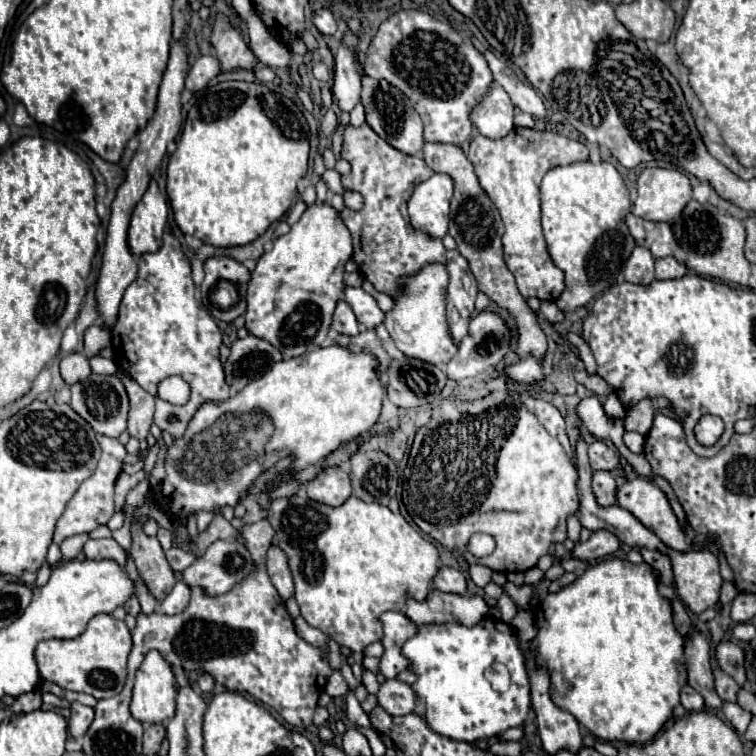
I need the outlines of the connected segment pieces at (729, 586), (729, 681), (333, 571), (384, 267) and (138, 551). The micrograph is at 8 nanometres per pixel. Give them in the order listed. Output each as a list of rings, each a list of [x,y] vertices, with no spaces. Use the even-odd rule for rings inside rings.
[[[724,581],[721,592],[719,602],[721,604],[726,604],[732,602],[732,600],[738,594],[738,590],[735,588],[734,584],[731,582]]]
[[[720,667],[714,669],[714,677],[716,677],[716,691],[718,691],[718,695],[724,701],[736,701],[736,693],[738,693],[740,685],[730,675],[726,675]]]
[[[306,495],[276,499],[268,507],[268,521],[276,531],[272,543],[282,547],[290,559],[290,569],[296,583],[296,601],[302,617],[308,625],[318,627],[326,635],[334,637],[340,647],[348,647],[350,651],[364,651],[370,643],[380,641],[380,615],[390,609],[402,611],[402,607],[406,607],[406,599],[426,599],[432,589],[434,575],[440,569],[438,549],[400,513],[392,513],[388,507],[378,503],[364,503],[354,495],[340,507],[316,503]]]
[[[366,123],[360,129],[354,127],[346,129],[342,157],[352,165],[352,171],[342,177],[342,185],[346,189],[358,191],[364,199],[364,207],[360,211],[346,207],[342,209],[342,213],[338,213],[354,239],[352,261],[358,265],[364,279],[370,281],[376,291],[386,293],[392,299],[400,295],[404,277],[414,277],[430,263],[442,263],[450,277],[450,283],[444,293],[446,321],[448,321],[450,337],[458,345],[468,331],[470,313],[474,311],[474,297],[464,287],[464,277],[470,275],[468,261],[456,249],[454,251],[446,249],[440,239],[416,231],[410,225],[410,217],[406,209],[414,187],[420,181],[428,179],[434,171],[418,155],[404,155],[398,149],[390,147]]]
[[[140,517],[138,523],[132,525],[132,549],[130,555],[138,567],[138,573],[152,595],[162,601],[172,587],[176,585],[176,577],[172,567],[166,561],[164,549],[156,537],[146,537],[142,533],[142,523],[146,517]]]

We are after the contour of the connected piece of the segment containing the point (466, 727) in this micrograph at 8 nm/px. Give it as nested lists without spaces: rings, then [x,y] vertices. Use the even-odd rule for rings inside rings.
[[[492,617],[482,619],[474,627],[458,623],[420,625],[418,633],[404,643],[402,653],[410,659],[410,669],[420,677],[412,689],[416,695],[426,697],[424,719],[438,735],[474,743],[524,723],[530,711],[530,683],[518,637],[510,625]],[[496,664],[504,665],[510,673],[510,687],[502,693],[491,683]]]

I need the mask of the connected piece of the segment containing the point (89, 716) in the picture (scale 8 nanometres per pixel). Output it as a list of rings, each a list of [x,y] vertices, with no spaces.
[[[76,701],[72,703],[70,709],[72,709],[72,715],[68,719],[68,729],[70,729],[72,737],[80,739],[88,731],[88,727],[90,727],[90,723],[94,719],[94,709],[88,707],[88,705],[76,703]]]

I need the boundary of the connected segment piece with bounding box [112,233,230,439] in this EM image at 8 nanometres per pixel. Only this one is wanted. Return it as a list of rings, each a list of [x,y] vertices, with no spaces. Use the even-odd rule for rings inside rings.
[[[164,233],[160,251],[138,259],[138,277],[122,297],[116,331],[112,325],[112,359],[124,375],[134,379],[152,395],[156,395],[158,383],[170,375],[178,375],[190,385],[192,395],[186,405],[178,407],[156,399],[154,423],[174,439],[182,437],[182,431],[186,431],[194,411],[198,411],[202,403],[222,403],[230,397],[222,363],[218,359],[220,345],[222,333],[218,325],[194,297],[190,261],[184,257],[180,241],[172,233]],[[168,415],[176,415],[178,423],[168,423]]]

